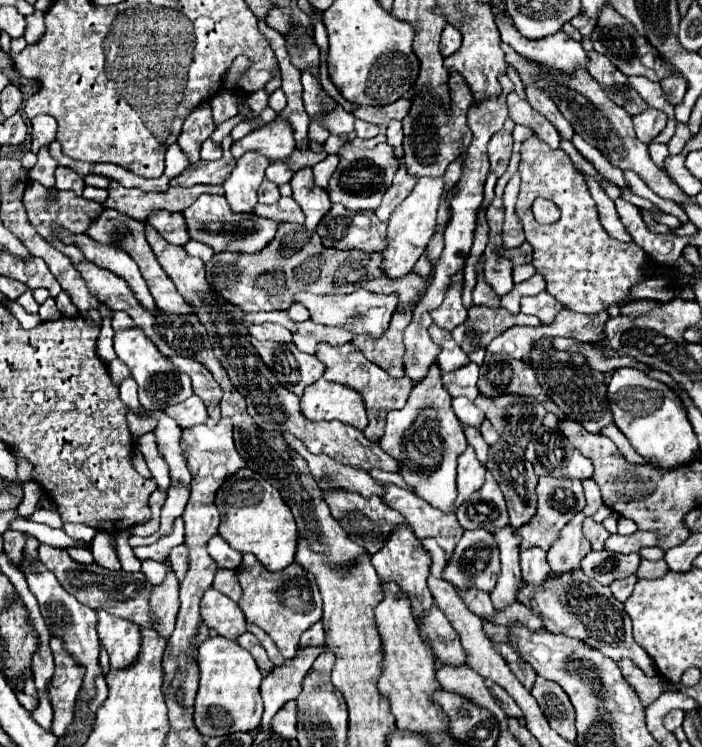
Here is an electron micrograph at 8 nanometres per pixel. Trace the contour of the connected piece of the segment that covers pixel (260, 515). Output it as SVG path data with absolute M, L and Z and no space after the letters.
M240 469L224 481L216 491L216 507L222 513L218 535L240 553L254 553L258 561L270 569L280 571L294 561L296 553L296 523L278 489L264 477L250 469Z

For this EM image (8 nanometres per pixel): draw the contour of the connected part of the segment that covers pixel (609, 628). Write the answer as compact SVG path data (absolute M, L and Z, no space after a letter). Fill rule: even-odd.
M582 571L566 573L562 577L548 577L546 583L540 587L526 585L526 593L522 593L522 603L528 605L528 601L532 609L538 611L538 617L542 617L550 633L564 633L568 637L582 639L584 643L596 647L598 651L602 651L606 657L614 661L628 657L650 677L658 673L650 657L640 649L640 645L632 637L632 621L624 609L624 603L612 597L610 587L604 587L596 581L586 579ZM564 599L566 599L566 605L564 605Z

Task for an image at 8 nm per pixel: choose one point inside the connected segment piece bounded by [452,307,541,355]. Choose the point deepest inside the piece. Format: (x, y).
(483, 324)

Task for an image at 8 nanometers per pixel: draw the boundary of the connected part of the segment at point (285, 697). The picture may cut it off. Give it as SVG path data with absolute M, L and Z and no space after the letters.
M304 649L296 653L294 659L286 661L284 665L276 667L268 677L262 679L262 701L264 701L264 715L260 729L262 731L272 731L272 719L282 709L284 703L290 699L296 699L302 689L302 681L306 673L310 671L314 659L322 653L322 649Z

